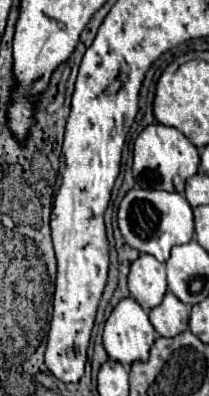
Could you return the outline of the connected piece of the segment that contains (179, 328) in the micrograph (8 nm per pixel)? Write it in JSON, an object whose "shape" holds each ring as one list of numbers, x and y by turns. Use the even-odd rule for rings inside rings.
{"shape":[[167,292,163,302,149,312,149,320,161,336,171,338,189,328,189,324,187,324,189,314,191,314,191,306,183,304,171,292]]}

